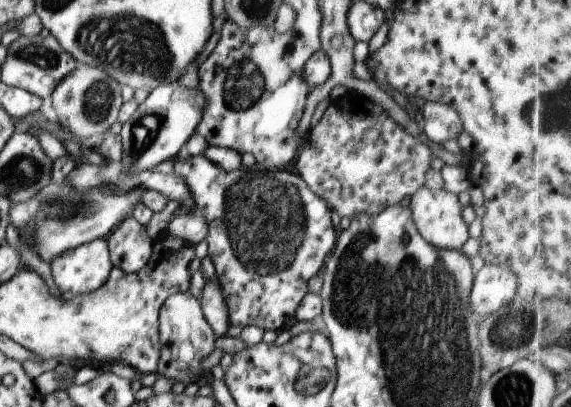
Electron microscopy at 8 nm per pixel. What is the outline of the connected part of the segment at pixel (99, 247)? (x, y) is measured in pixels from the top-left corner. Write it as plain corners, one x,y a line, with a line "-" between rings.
103,237
63,252
50,264
54,284
62,295
66,292
70,296
100,288
113,267
107,240

